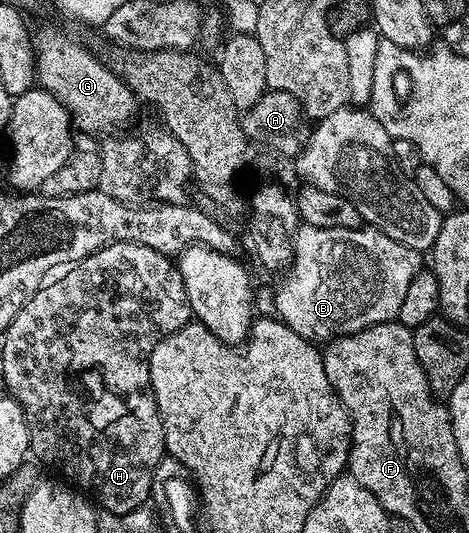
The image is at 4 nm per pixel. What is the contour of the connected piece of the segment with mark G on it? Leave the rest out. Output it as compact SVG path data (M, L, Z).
M44 26L35 31L34 49L39 89L53 94L68 109L73 127L79 133L81 130L84 134L112 136L127 127L124 125L136 114L138 99L121 75L119 78L82 43L75 42L66 31L56 26Z

